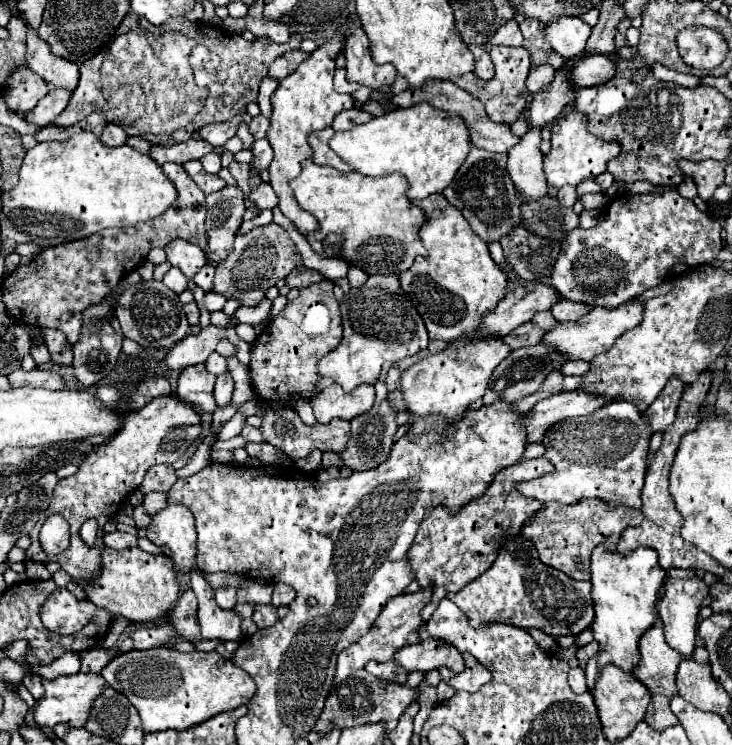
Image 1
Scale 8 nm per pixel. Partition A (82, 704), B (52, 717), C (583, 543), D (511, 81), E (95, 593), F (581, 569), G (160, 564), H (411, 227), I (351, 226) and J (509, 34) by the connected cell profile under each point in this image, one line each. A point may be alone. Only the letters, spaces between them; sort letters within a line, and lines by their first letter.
A B
C F
D
E G
H I
J

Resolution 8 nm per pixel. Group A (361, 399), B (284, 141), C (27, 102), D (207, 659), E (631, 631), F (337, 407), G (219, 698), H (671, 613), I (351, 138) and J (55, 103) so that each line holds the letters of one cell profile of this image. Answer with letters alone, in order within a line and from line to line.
A F
B
C
D G
E
H
I
J

